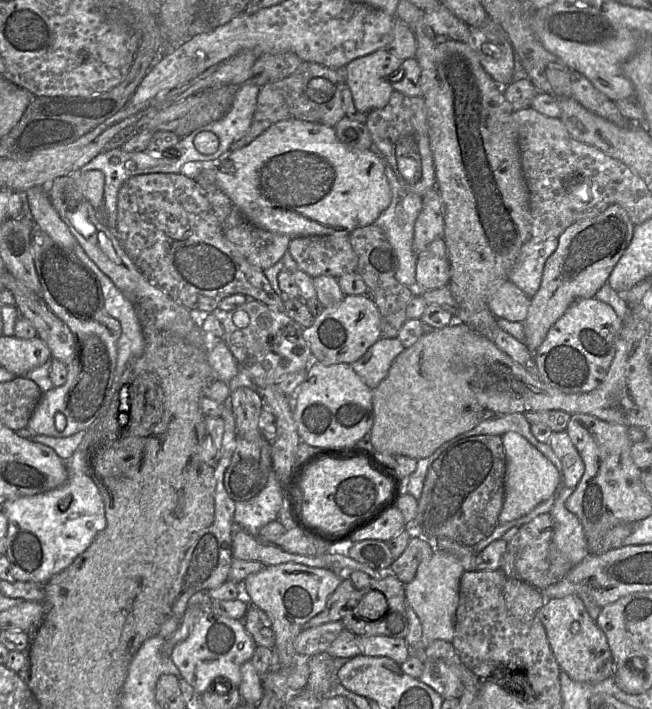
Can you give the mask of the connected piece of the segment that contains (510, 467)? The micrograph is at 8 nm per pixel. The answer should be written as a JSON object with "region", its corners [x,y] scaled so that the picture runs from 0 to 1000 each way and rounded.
{"region":[[[782,608],[770,615],[776,639],[775,702],[764,738],[773,739],[811,724],[853,691],[857,669],[853,659],[796,611]]]}

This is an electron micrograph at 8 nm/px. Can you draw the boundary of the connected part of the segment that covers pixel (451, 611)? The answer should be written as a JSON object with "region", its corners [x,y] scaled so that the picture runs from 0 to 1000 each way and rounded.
{"region":[[[670,774],[658,788],[644,794],[635,817],[621,825],[623,849],[637,862],[647,883],[647,893],[656,903],[693,907],[706,817],[712,807],[706,790],[698,783]]]}

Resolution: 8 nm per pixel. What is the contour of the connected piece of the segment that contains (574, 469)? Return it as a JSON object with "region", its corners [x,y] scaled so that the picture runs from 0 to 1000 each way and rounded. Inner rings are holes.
{"region":[[[868,606],[847,608],[842,628],[862,654],[867,687],[882,688],[897,664],[896,652]]]}

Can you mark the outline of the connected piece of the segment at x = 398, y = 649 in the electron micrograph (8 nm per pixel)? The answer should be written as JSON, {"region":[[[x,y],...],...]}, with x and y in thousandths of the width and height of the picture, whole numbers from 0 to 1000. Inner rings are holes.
{"region":[[[546,897],[554,924],[595,927],[615,938],[626,927],[626,914],[620,900],[592,897]]]}

